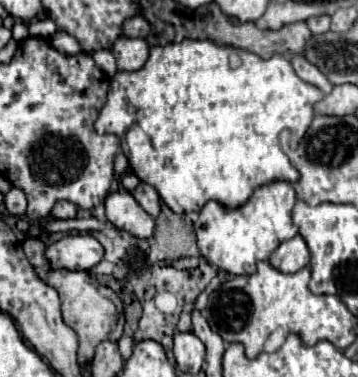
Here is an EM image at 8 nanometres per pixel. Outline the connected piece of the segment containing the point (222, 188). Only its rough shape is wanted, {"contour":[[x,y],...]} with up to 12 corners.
{"contour":[[184,39],[94,123],[174,213],[298,181],[324,93]]}

